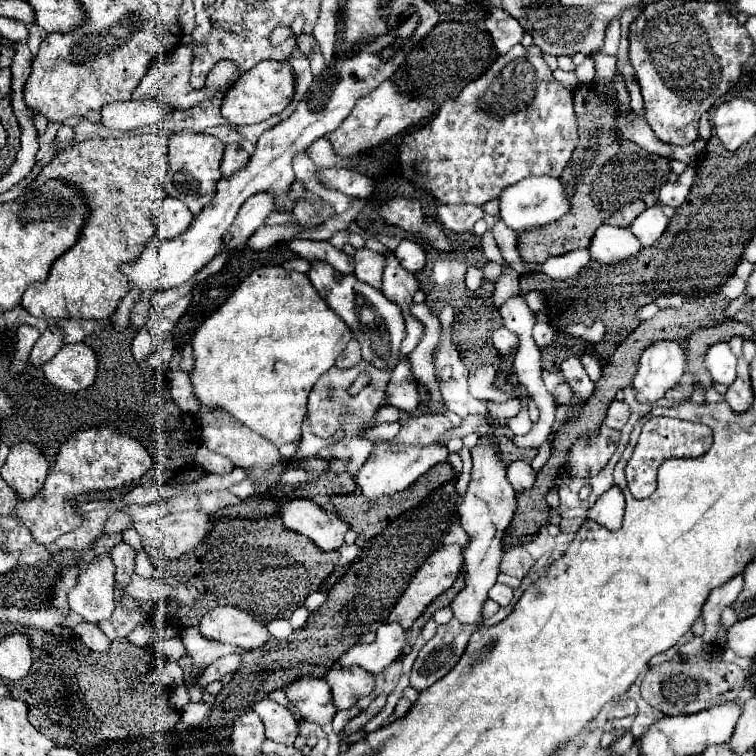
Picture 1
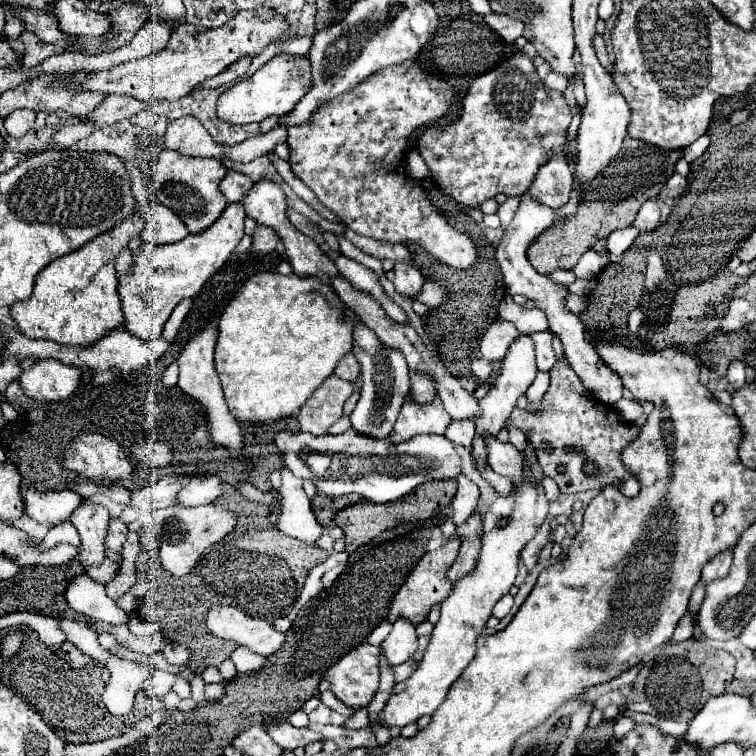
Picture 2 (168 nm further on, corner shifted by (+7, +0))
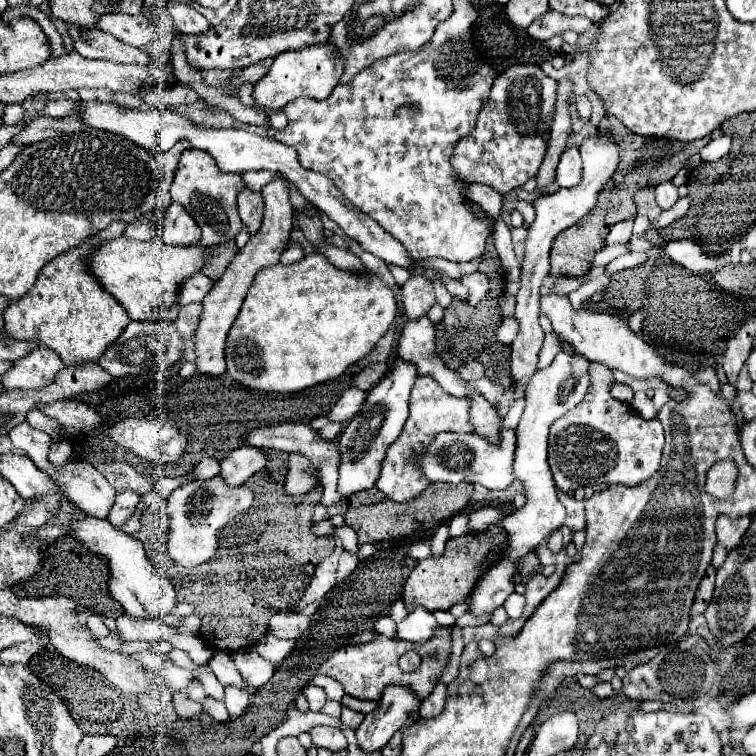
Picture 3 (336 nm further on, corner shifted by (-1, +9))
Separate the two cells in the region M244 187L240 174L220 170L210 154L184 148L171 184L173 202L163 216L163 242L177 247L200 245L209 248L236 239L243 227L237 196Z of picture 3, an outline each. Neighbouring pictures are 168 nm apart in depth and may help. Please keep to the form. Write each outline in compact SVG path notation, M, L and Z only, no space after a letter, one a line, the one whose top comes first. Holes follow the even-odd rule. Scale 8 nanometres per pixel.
M184 148L171 184L171 198L180 204L201 228L200 246L224 244L236 239L243 223L239 215L237 196L244 190L245 182L240 174L226 173L202 150Z
M172 202L163 216L163 234L161 238L170 246L190 247L199 245L201 228L192 216L180 204Z

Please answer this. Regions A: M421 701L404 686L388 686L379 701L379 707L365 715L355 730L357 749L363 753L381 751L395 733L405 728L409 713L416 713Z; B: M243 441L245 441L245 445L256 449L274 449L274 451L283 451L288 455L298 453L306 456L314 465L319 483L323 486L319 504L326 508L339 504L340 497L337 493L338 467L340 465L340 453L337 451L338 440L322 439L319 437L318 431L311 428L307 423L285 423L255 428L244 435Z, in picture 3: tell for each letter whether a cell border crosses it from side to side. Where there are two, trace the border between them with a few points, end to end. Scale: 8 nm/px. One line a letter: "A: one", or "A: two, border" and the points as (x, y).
A: one
B: one

